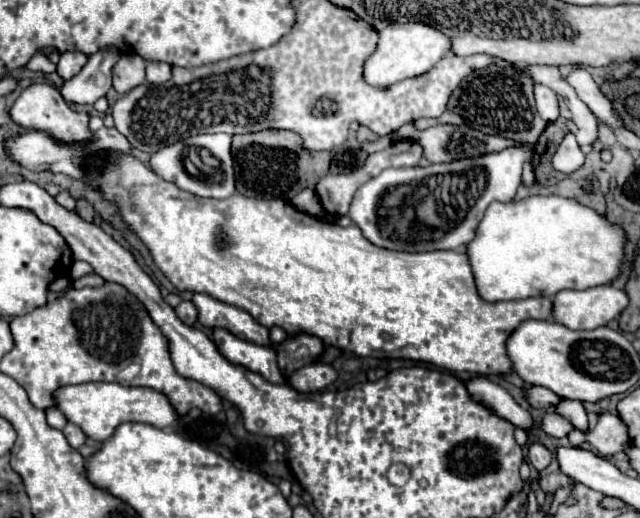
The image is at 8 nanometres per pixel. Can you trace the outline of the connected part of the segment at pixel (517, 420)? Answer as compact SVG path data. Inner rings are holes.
M475 376L465 382L465 388L469 390L469 394L473 394L473 398L477 398L477 402L481 402L481 406L489 406L493 414L505 418L515 428L521 428L527 434L535 428L535 420L531 418L531 414L525 408L521 408L513 400L513 396L499 384L483 376Z

